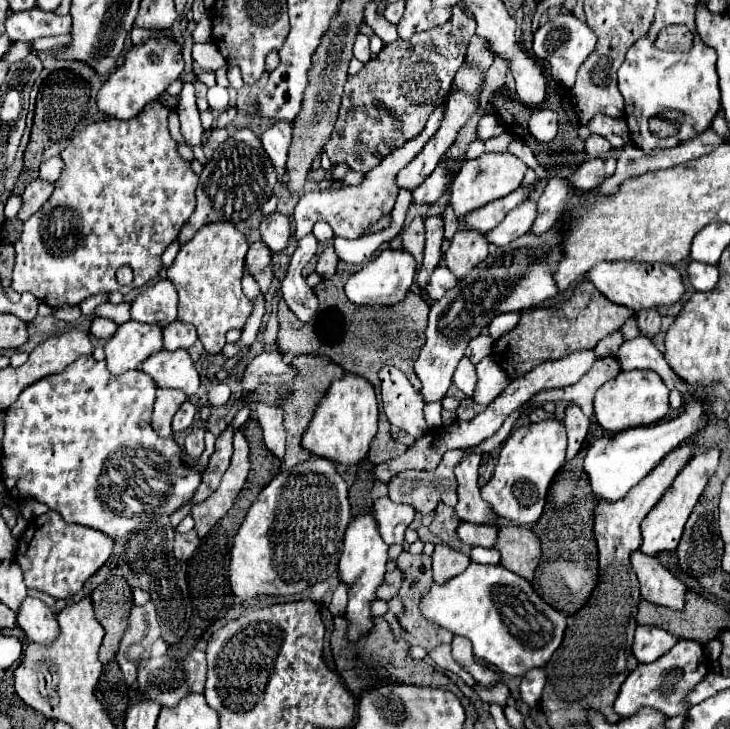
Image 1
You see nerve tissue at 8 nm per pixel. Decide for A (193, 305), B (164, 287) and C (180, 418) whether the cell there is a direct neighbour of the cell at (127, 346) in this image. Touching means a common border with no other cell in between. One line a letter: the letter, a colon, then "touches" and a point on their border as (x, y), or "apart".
A: apart
B: touches (147, 323)
C: apart

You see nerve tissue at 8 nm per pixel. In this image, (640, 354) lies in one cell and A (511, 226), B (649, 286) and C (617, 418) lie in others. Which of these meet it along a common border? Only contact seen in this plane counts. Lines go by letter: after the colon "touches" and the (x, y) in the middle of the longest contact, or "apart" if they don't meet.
A: apart
B: apart
C: touches (650, 370)

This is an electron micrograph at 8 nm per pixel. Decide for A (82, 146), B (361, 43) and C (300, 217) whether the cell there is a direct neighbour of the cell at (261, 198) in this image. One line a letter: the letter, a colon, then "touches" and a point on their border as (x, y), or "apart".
A: touches (193, 208)
B: apart
C: apart

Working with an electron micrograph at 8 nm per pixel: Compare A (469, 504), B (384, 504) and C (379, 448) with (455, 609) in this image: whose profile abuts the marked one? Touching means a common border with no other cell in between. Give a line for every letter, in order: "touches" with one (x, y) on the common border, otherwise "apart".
A: apart
B: apart
C: apart

